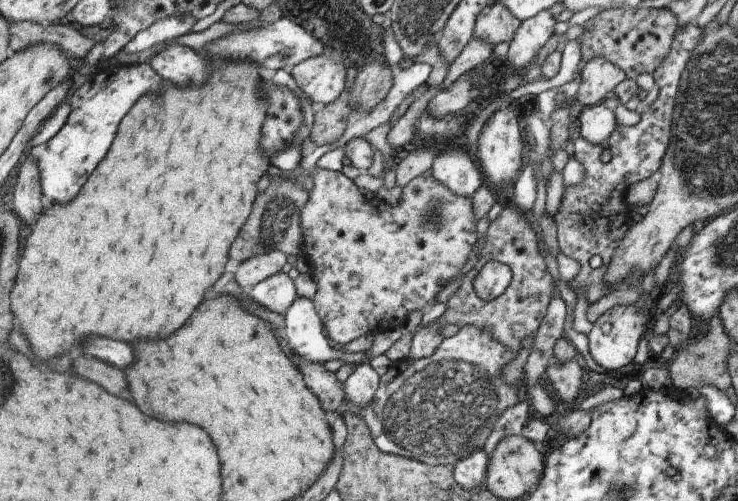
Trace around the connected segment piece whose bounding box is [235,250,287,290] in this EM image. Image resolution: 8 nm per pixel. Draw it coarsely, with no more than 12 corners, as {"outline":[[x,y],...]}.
{"outline":[[275,250],[239,264],[243,288],[277,276],[287,254]]}

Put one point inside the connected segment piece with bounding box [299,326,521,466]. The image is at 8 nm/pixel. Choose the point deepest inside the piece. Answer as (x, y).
(438, 410)

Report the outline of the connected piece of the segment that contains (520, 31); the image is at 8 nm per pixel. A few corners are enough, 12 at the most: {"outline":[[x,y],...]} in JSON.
{"outline":[[549,10],[523,20],[509,42],[507,64],[523,72],[553,34]]}

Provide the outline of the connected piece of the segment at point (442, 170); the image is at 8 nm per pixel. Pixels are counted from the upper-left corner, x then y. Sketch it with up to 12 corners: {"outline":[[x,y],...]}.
{"outline":[[441,148],[433,172],[439,182],[471,198],[483,184],[465,148]]}

